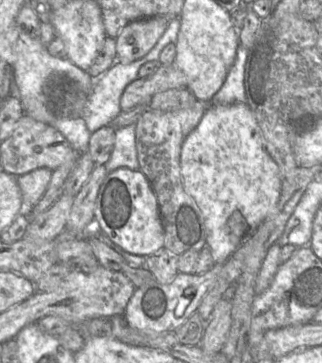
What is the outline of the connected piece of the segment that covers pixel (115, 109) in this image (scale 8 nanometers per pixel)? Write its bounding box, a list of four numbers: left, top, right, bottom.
[81,17,179,134]

